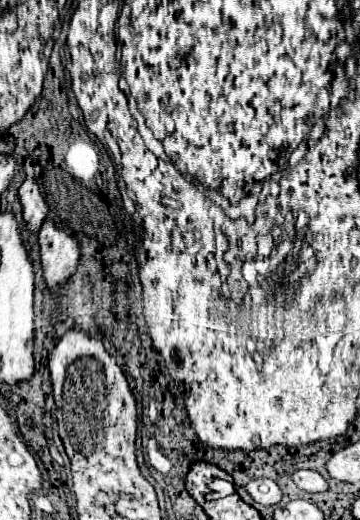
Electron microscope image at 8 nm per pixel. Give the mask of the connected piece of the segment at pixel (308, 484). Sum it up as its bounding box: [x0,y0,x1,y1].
[292,469,328,493]

